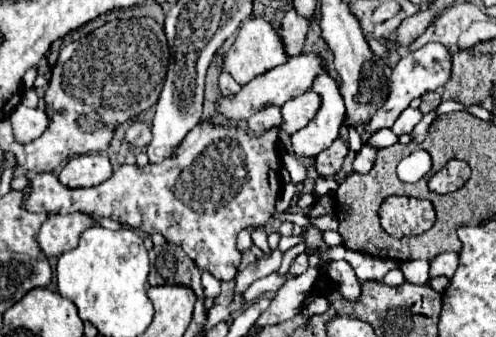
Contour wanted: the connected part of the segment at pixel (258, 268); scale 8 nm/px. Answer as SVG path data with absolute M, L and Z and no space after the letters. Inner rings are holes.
M277 249L277 251L273 251L271 253L271 257L267 259L267 261L253 261L253 263L249 263L243 271L239 271L239 275L235 277L235 281L237 281L237 285L235 285L235 293L243 293L255 279L261 279L261 277L265 277L265 275L271 275L273 271L277 271L279 269L279 265L281 265L281 259L283 259L283 253Z

